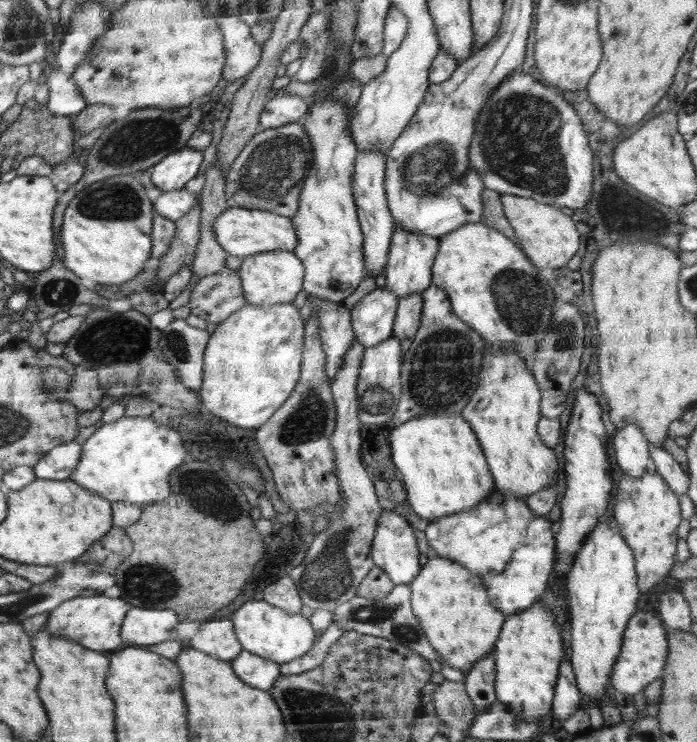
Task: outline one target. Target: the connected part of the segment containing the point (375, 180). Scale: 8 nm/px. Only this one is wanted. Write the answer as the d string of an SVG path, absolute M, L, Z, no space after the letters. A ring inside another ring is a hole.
M362 150L355 165L354 188L355 202L358 204L359 222L363 225L363 244L367 258L367 274L375 278L387 267L388 252L395 232L395 222L390 214L384 190L386 155L380 150Z

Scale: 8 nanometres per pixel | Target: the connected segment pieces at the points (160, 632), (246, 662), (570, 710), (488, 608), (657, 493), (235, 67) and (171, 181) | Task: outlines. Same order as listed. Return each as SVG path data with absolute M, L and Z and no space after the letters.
M131 608L124 617L122 638L124 646L147 647L146 644L160 644L177 641L176 626L180 621L174 610L152 608Z
M243 650L238 657L232 658L231 665L245 683L267 692L282 676L279 663L247 650Z
M564 650L563 665L559 666L559 680L555 688L555 709L552 710L554 717L560 722L564 722L582 708L580 690L578 690L570 661Z
M431 555L422 572L408 586L413 614L418 617L431 646L440 653L444 666L458 668L466 674L476 661L493 652L507 617L490 605L487 589L478 575L452 559Z
M651 468L640 477L623 473L618 480L614 506L614 525L635 554L635 571L638 572L640 593L662 582L670 568L674 568L676 554L676 528L680 524L680 506L675 491L665 479Z
M219 13L219 28L226 43L227 60L224 78L229 80L246 79L256 70L263 56L263 46L252 38L251 27L238 16Z
M182 148L150 169L152 183L161 192L170 192L184 188L188 180L192 180L202 164L202 150Z

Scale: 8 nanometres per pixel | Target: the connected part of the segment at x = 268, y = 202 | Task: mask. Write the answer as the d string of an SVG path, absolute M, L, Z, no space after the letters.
M305 116L302 120L279 128L258 131L253 138L248 140L226 175L225 199L229 207L266 210L288 217L299 212L299 198L303 196L306 183L314 178L311 174L311 166L315 161L315 148L303 126L303 120L305 120Z

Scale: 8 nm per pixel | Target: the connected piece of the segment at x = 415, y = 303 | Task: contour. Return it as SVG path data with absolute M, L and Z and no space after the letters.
M422 292L399 298L398 314L395 318L394 333L400 342L412 339L422 324L423 295Z

